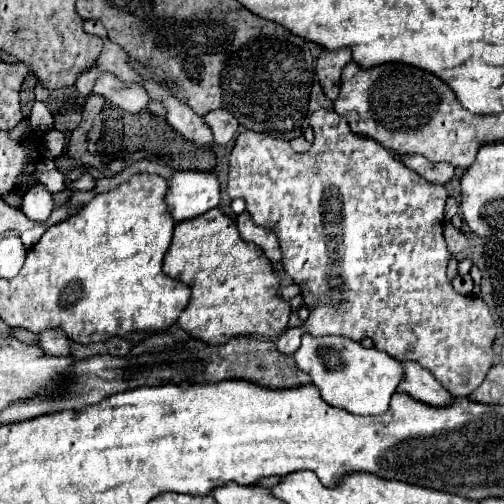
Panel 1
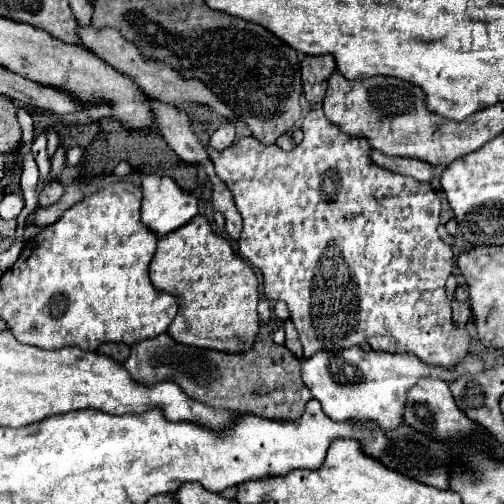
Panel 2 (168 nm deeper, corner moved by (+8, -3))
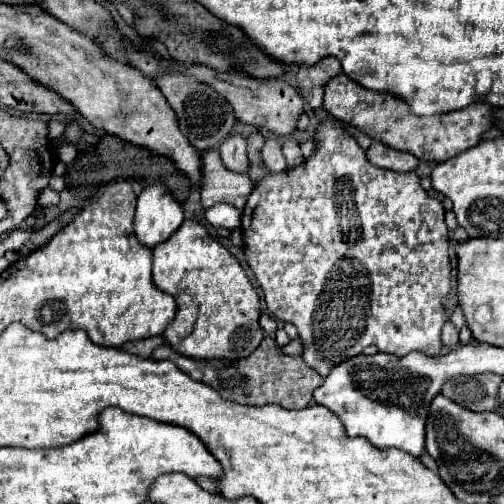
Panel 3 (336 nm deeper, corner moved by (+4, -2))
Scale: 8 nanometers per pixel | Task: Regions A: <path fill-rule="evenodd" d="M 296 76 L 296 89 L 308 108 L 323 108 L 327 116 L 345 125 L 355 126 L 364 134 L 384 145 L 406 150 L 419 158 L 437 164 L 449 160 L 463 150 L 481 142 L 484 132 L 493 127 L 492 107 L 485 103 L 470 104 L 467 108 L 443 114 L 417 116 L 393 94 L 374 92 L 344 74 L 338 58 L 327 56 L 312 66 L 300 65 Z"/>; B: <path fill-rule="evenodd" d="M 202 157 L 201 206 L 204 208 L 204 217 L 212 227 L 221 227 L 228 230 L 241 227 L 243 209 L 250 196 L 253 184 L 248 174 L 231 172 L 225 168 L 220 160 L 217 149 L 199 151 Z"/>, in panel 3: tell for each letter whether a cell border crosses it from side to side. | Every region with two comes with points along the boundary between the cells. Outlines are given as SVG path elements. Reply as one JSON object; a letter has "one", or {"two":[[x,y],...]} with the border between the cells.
{"A":{"two":[[342,72],[334,75],[325,85],[322,107]]},"B":{"two":[[204,209],[218,202],[225,202],[242,211]]}}

